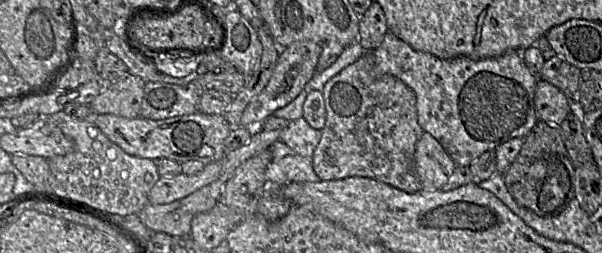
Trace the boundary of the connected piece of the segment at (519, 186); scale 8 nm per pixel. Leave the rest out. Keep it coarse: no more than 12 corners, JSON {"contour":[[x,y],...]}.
{"contour":[[537,121],[503,177],[554,217],[575,198],[560,127]]}

